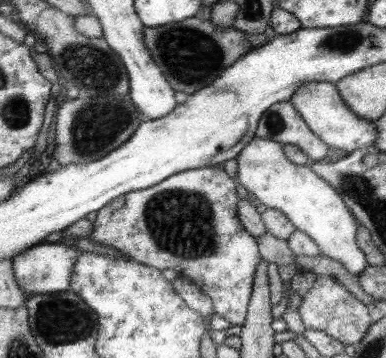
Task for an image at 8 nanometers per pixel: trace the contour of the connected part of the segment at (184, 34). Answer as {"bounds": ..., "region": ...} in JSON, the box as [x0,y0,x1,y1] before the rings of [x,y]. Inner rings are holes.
{"bounds":[144,17,250,95],"region":[[[196,17],[160,27],[144,27],[144,43],[172,89],[186,95],[198,93],[212,85],[230,65],[234,65],[250,51],[250,43],[246,41],[244,33],[232,27],[220,27],[212,21],[200,21]]]}

